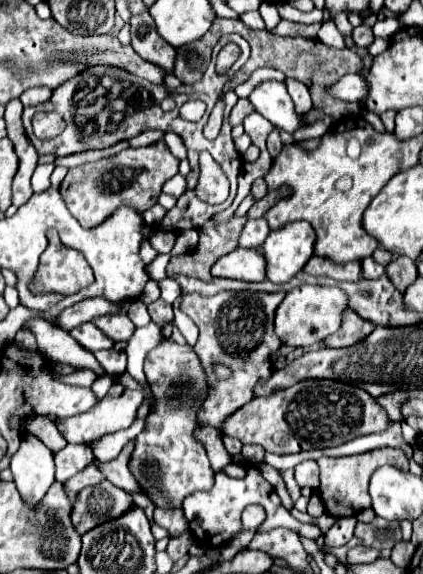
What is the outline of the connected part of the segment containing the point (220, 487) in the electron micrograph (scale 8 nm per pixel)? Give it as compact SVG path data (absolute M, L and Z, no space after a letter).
M244 465L246 467L246 477L244 479L232 479L228 477L226 473L218 471L216 473L216 483L212 487L212 491L196 491L196 493L190 493L188 499L184 499L182 503L182 511L184 511L184 517L192 529L192 533L198 537L198 539L220 539L222 543L232 539L240 529L240 515L242 511L248 507L248 505L262 505L266 509L266 521L264 525L260 527L262 531L268 531L272 527L286 527L290 531L296 531L298 535L302 537L308 537L308 539L318 539L322 535L322 531L312 525L312 523L300 523L298 519L294 519L286 507L280 503L280 497L276 495L274 487L262 477L260 469L256 465Z

